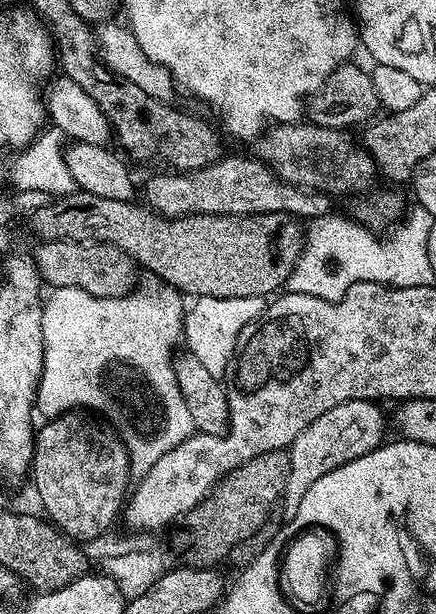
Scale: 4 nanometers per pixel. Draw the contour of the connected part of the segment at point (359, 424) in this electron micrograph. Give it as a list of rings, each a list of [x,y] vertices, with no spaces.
[[[374,400],[341,402],[341,406],[325,410],[317,422],[305,426],[305,430],[293,438],[289,449],[289,482],[285,482],[281,501],[281,508],[288,517],[297,514],[301,498],[305,498],[309,486],[313,486],[317,478],[325,478],[329,470],[337,470],[337,466],[345,466],[345,462],[353,462],[353,458],[361,458],[384,443],[387,420],[379,408],[382,407]]]

